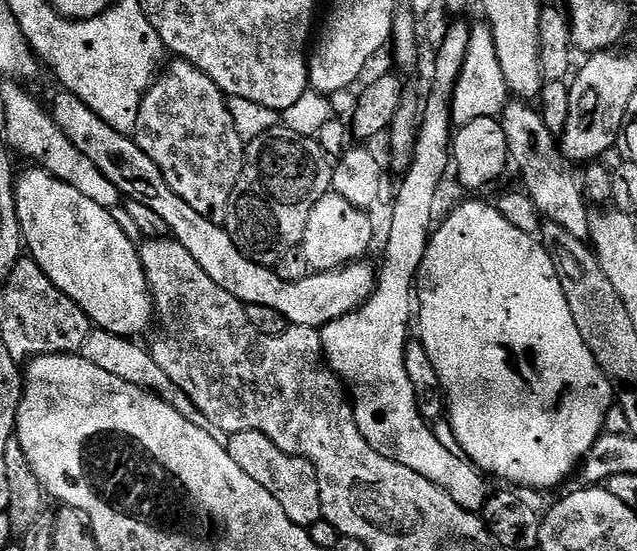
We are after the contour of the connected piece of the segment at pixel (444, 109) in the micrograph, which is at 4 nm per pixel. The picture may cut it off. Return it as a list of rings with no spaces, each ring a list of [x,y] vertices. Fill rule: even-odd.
[[[455,22],[439,46],[439,55],[435,58],[435,83],[431,86],[427,106],[425,102],[421,110],[415,155],[402,175],[403,183],[391,210],[387,243],[383,246],[383,267],[378,267],[375,291],[353,312],[328,322],[321,333],[327,365],[345,383],[353,399],[355,419],[367,443],[381,452],[381,456],[405,468],[413,468],[413,472],[437,484],[437,488],[461,504],[463,510],[479,512],[487,503],[488,479],[478,466],[460,456],[450,445],[447,447],[431,431],[434,430],[432,423],[421,416],[413,384],[409,384],[409,372],[405,372],[407,329],[413,326],[413,295],[417,290],[423,253],[433,233],[431,217],[435,214],[435,201],[437,204],[441,198],[446,166],[450,162],[457,164],[457,176],[467,192],[493,185],[509,166],[505,128],[499,118],[482,118],[460,126],[454,131],[455,139],[451,142],[451,94],[461,76],[470,39],[471,26]]]

